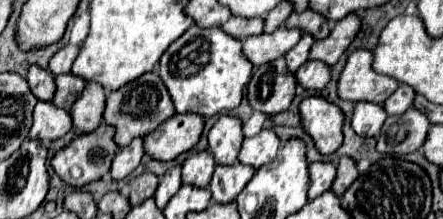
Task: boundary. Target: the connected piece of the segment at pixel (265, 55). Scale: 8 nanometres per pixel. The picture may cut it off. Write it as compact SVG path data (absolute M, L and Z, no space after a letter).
M282 25L270 35L262 33L258 37L248 37L242 45L242 51L254 67L260 67L264 63L270 63L272 59L284 57L300 41L300 37L300 29L288 29Z

